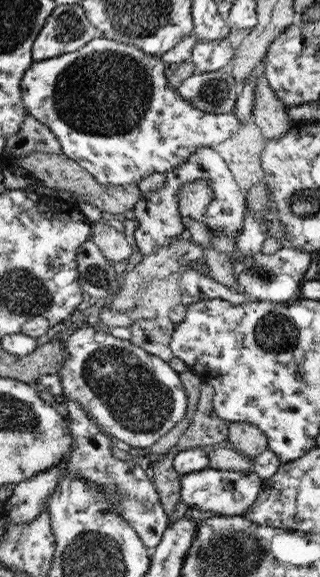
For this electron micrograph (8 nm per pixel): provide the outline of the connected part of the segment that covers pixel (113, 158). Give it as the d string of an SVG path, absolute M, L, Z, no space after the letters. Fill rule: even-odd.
M104 36L93 38L87 45L77 51L64 53L63 56L52 57L48 60L35 61L32 67L24 73L23 77L23 100L27 107L28 115L32 115L37 121L46 125L53 135L59 140L62 153L81 167L89 171L101 186L121 186L139 184L144 177L153 173L167 174L173 169L179 168L189 157L193 156L201 148L214 148L225 139L229 139L235 131L241 133L240 118L234 111L224 114L205 113L196 106L193 106L179 91L173 91L165 79L165 68L163 60L159 57L146 54L144 50L137 49L137 46L126 44L117 40L105 38Z

